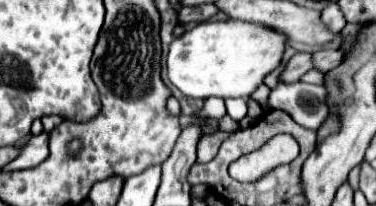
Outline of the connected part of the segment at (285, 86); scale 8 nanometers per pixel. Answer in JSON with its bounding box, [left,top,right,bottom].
[268,81,328,131]

